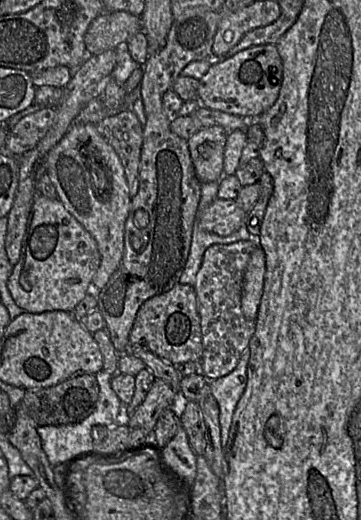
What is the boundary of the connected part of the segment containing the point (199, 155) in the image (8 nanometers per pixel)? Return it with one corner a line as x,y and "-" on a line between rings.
214,125
200,129
187,140
194,170
201,183
219,182
223,177
227,134
222,126

